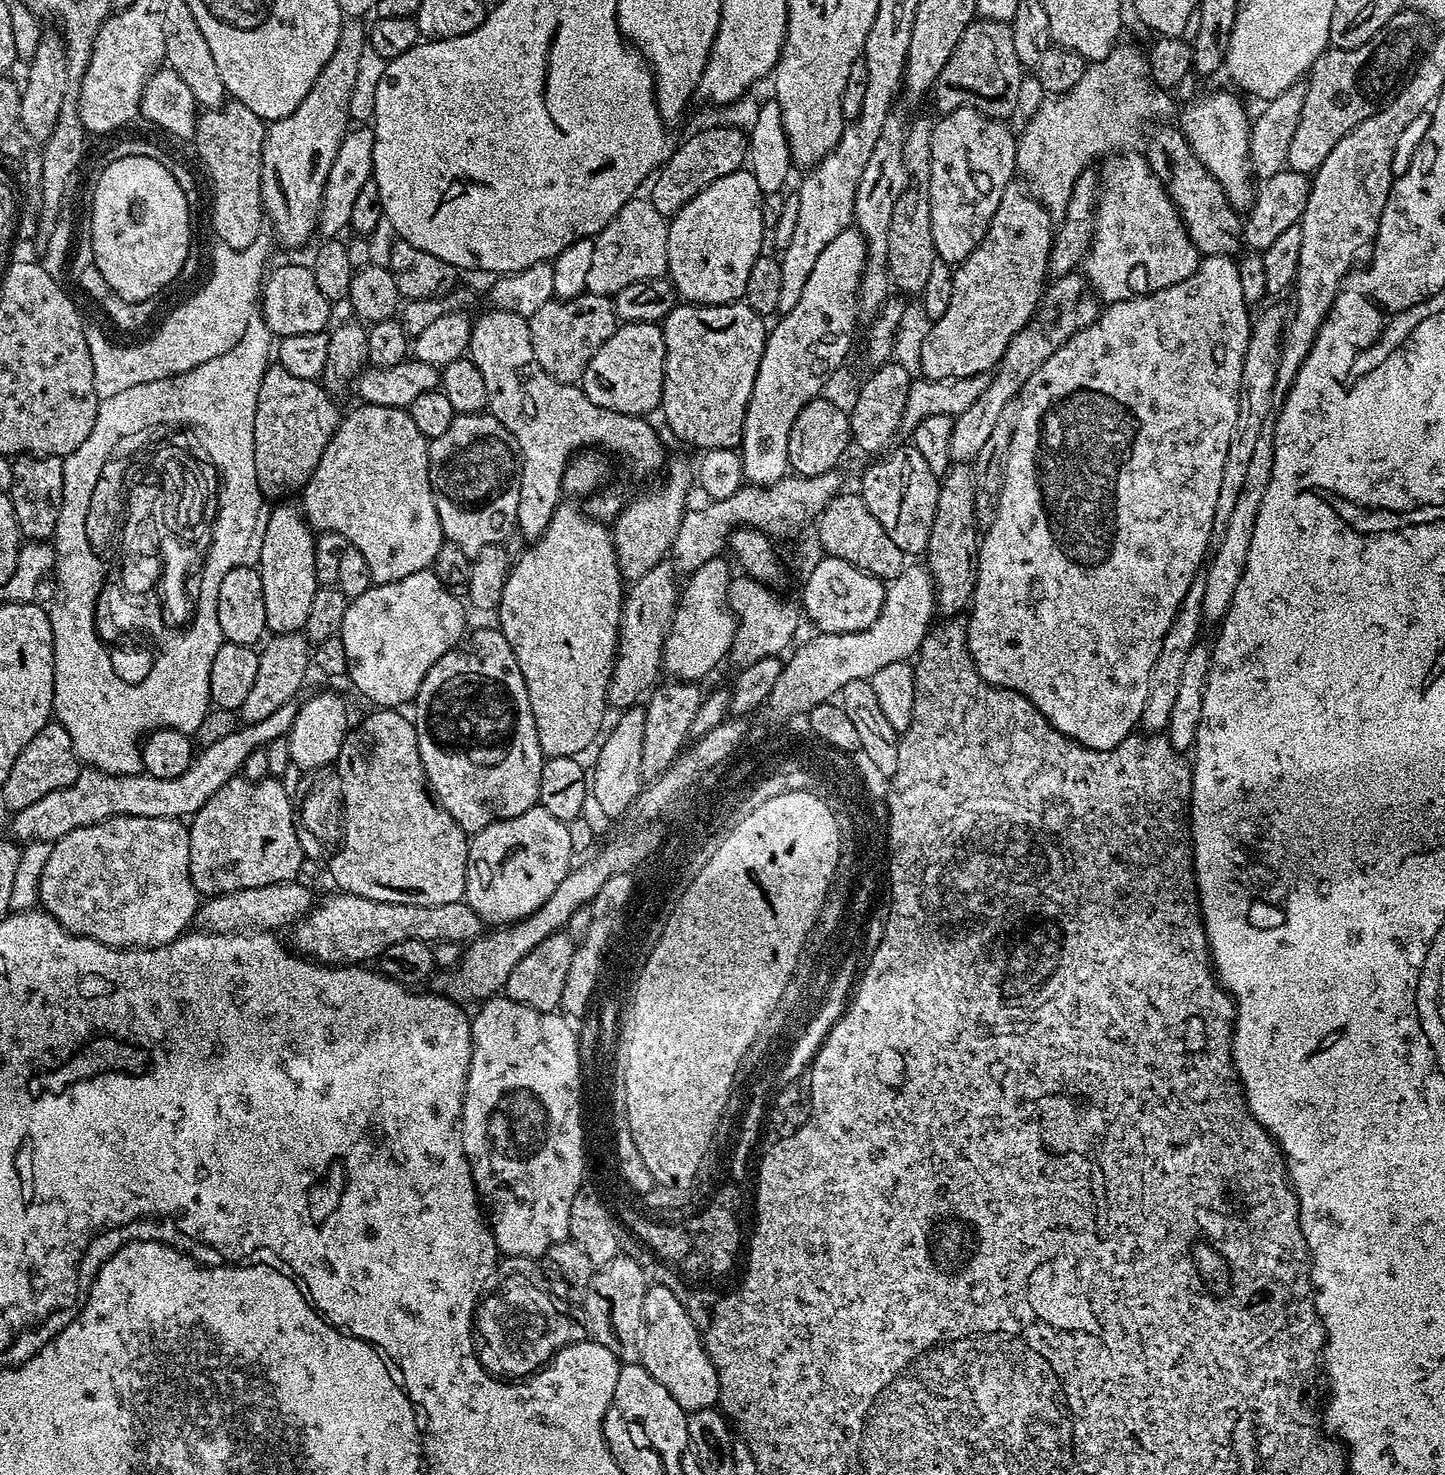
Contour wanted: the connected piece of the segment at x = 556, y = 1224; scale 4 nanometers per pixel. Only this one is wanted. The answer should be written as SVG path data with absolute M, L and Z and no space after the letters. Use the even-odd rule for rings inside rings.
M497 994L497 995L495 995L495 996L493 996L493 997L491 997L491 998L489 998L489 999L487 999L487 1000L485 1000L485 1001L483 1001L483 1003L481 1003L481 1004L480 1004L480 1005L479 1005L479 1007L477 1007L477 1008L480 1008L480 1009L478 1009L478 1010L477 1010L477 1012L476 1012L476 1016L475 1016L475 1012L474 1012L474 1015L473 1015L473 1016L472 1016L472 1017L471 1017L471 1022L472 1022L472 1057L471 1057L471 1058L470 1058L470 1066L469 1066L469 1067L468 1067L468 1077L467 1077L467 1078L466 1078L466 1090L465 1090L465 1091L464 1091L464 1101L463 1101L463 1102L462 1102L462 1110L461 1110L461 1111L460 1111L460 1123L459 1123L459 1125L458 1125L458 1131L459 1131L459 1134L460 1134L460 1141L461 1141L461 1142L462 1142L462 1146L463 1146L463 1147L464 1147L464 1153L465 1153L465 1154L466 1154L466 1158L467 1158L467 1159L468 1159L468 1165L469 1165L469 1166L470 1166L470 1170L471 1170L471 1171L472 1171L472 1177L473 1177L473 1178L474 1178L474 1186L475 1186L475 1187L476 1187L476 1194L477 1194L477 1196L479 1196L479 1197L480 1197L480 1203L481 1203L481 1205L483 1205L483 1207L484 1207L484 1208L485 1208L485 1209L486 1209L486 1219L487 1219L487 1221L488 1221L488 1223L489 1223L489 1225L490 1225L490 1227L491 1227L491 1229L492 1229L492 1237L493 1237L493 1238L494 1238L494 1242L495 1242L495 1243L496 1243L496 1247L497 1247L497 1249L499 1249L499 1251L500 1251L500 1252L501 1252L501 1253L503 1253L503 1255L504 1255L504 1252L505 1252L505 1254L506 1254L506 1255L508 1255L508 1256L536 1256L536 1258L540 1258L540 1257L543 1257L543 1255L544 1255L544 1252L545 1252L545 1251L546 1251L546 1250L550 1250L550 1246L554 1246L554 1245L555 1245L555 1244L557 1244L557 1243L558 1243L558 1242L562 1242L562 1241L563 1241L563 1240L567 1240L567 1239L569 1239L569 1235L568 1235L568 1231L569 1231L569 1230L570 1230L570 1202L571 1202L571 1201L572 1201L572 1199L573 1199L573 1198L574 1198L574 1194L578 1194L578 1190L579 1190L579 1186L580 1186L580 1184L581 1184L581 1183L582 1183L582 1182L583 1182L583 1176L584 1176L584 1174L585 1174L585 1173L586 1173L586 1149L585 1149L585 1144L584 1144L584 1142L583 1142L583 1139L582 1139L582 1137L581 1137L581 1136L580 1136L580 1123L581 1123L581 1122L582 1122L582 1121L583 1121L583 1117L582 1117L582 1114L580 1114L580 1109L581 1109L581 1108L582 1108L582 1088L570 1088L570 1086L572 1086L572 1084L582 1084L582 1082L570 1082L570 1080L582 1080L582 1076L574 1076L574 1074L572 1074L572 1072L570 1072L570 1074L564 1074L564 1072L560 1072L560 1068L556 1068L556 1066L548 1066L548 1020L544 1020L544 1018L542 1018L542 1014L543 1014L543 1011L542 1011L542 1010L534 1010L534 1009L533 1009L533 1008L531 1008L531 1007L530 1007L530 1006L522 1006L522 1005L521 1005L521 1004L519 1004L519 1003L518 1003L518 1002L514 1002L514 1001L513 1001L513 1000L512 1000L512 999L511 999L511 998L510 998L510 997L508 997L508 996L505 996L505 995L503 995L503 994ZM564 1082L566 1082L566 1084L568 1084L568 1088L570 1088L570 1090L568 1090L568 1094L566 1094L566 1096L572 1096L572 1098L574 1098L574 1100L566 1100L566 1104L564 1104Z

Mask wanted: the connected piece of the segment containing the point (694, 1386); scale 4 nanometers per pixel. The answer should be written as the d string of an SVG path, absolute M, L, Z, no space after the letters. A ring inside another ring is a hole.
M649 1283L646 1294L642 1298L642 1335L640 1337L639 1363L666 1390L670 1390L670 1398L682 1406L689 1414L707 1408L716 1408L720 1399L718 1374L712 1365L712 1359L704 1348L701 1329L696 1329L693 1313L665 1291L666 1285Z

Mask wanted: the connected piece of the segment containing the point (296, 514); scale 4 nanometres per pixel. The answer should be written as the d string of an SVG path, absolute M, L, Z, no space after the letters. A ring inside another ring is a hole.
M280 502L276 509L272 513L267 513L266 519L262 524L262 535L258 540L258 548L260 544L260 564L258 563L258 571L262 578L262 598L266 598L266 622L268 623L268 632L272 634L279 634L282 632L300 632L304 627L307 616L310 614L310 602L314 602L314 594L318 587L316 582L316 575L314 574L314 546L316 545L316 536L313 529L308 527L308 521L301 509L296 508L292 504L284 504L288 502Z

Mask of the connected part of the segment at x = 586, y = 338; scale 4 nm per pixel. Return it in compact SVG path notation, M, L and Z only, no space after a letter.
M585 291L583 295L576 296L573 300L553 298L546 302L546 306L538 306L538 310L534 310L534 314L527 317L530 342L534 346L534 358L538 358L538 366L542 366L542 370L546 370L550 378L563 384L579 385L583 381L590 358L598 354L602 342L606 342L606 338L610 338L610 334L614 334L618 327L611 296L595 296L590 291Z

